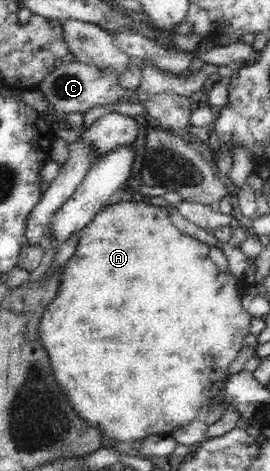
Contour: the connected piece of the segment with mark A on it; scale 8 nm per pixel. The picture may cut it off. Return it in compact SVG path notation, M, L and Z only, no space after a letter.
M117 202L105 206L93 220L79 232L76 251L69 262L65 264L61 284L57 296L48 304L39 322L38 334L49 358L53 364L53 372L57 382L63 386L63 392L71 398L71 404L79 412L81 418L95 424L97 430L105 432L109 438L115 440L139 440L147 438L149 434L165 434L189 424L201 417L202 409L206 407L214 394L213 384L227 373L229 365L239 350L243 348L243 340L249 335L249 326L253 315L249 314L242 305L244 295L244 280L241 276L231 276L229 272L218 268L209 257L210 246L207 242L183 234L171 222L168 208L153 206L147 202Z

